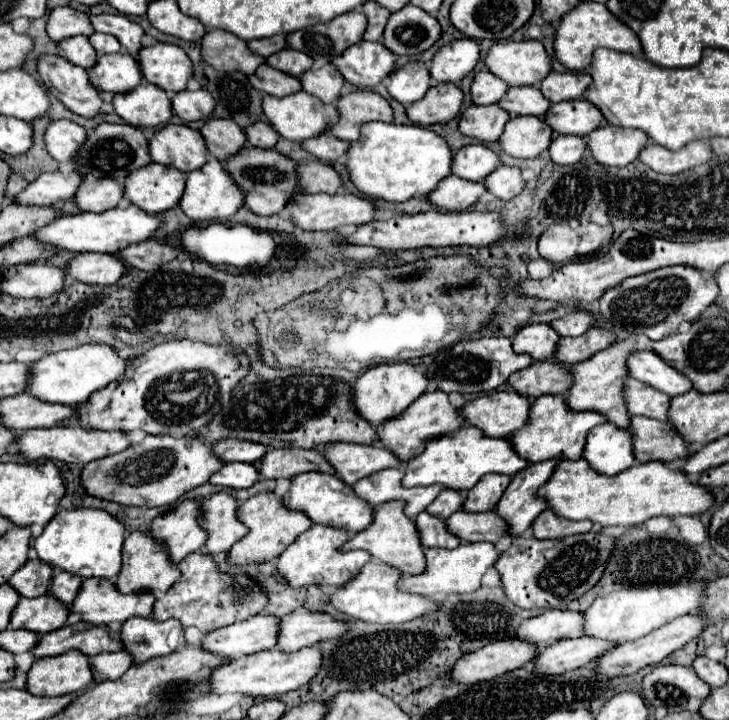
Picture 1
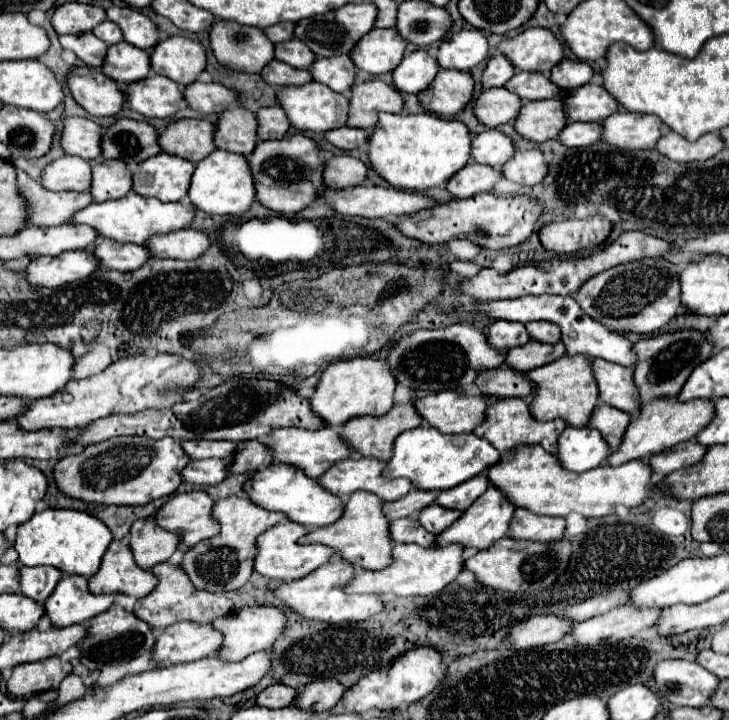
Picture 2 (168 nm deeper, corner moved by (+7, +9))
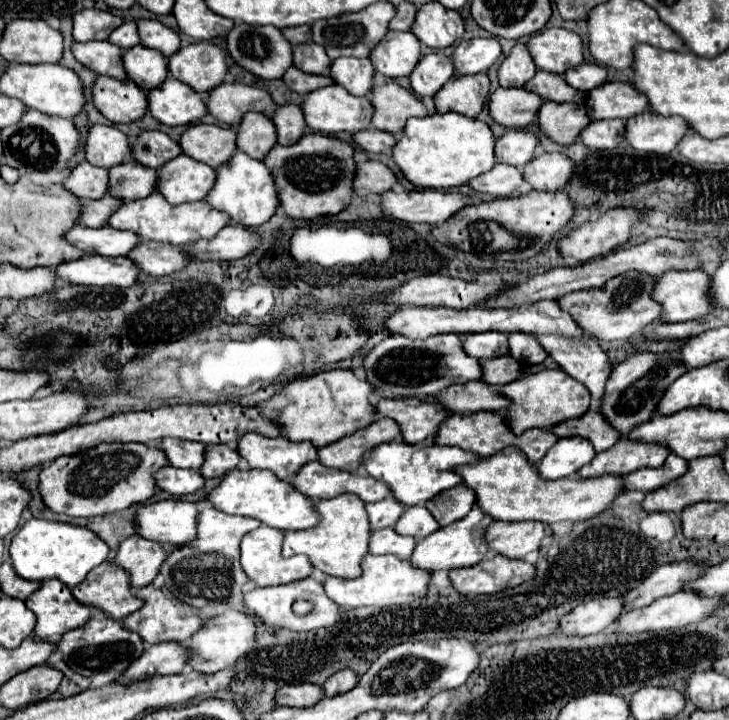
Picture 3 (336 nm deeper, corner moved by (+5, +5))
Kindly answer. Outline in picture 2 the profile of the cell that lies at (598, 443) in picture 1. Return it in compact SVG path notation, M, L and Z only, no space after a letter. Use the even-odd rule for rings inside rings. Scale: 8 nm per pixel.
M567 427L559 437L559 461L569 471L589 471L605 465L611 455L611 447L599 431L591 427Z

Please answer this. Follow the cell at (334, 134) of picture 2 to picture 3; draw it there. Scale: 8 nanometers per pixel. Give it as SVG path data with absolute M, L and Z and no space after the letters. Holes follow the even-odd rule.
M363 129L353 137L359 143L359 147L369 153L387 153L393 149L393 143L397 143L397 139L391 133L377 129Z

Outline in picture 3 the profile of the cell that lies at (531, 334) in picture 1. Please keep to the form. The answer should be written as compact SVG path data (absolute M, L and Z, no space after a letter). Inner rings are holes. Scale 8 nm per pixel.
M473 333L463 337L463 347L467 355L475 359L493 359L507 355L507 335L501 333Z

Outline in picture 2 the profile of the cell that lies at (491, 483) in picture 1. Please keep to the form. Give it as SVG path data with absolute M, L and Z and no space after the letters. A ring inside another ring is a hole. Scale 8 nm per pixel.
M479 473L475 479L469 479L467 483L461 483L459 487L451 487L451 491L441 491L437 495L437 505L447 507L447 509L459 509L465 511L473 505L473 501L485 493L489 487L487 483L487 473Z

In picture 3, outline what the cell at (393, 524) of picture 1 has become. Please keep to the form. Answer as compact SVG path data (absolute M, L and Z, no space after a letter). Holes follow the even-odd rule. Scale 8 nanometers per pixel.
M337 495L333 499L323 499L313 503L313 509L319 513L319 521L315 527L301 531L285 531L283 541L283 557L291 555L307 555L311 565L325 575L353 579L361 575L361 559L367 555L369 543L369 519L365 513L365 503L357 499L357 495Z

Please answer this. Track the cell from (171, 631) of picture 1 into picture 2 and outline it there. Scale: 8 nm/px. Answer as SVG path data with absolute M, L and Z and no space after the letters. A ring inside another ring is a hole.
M115 603L111 609L107 609L105 613L91 619L89 637L79 645L83 649L81 661L91 671L101 669L105 663L111 663L111 661L117 663L117 661L123 661L123 659L147 655L153 649L155 639L157 637L147 623L143 623L139 617L135 617L135 613L127 613L121 605Z

